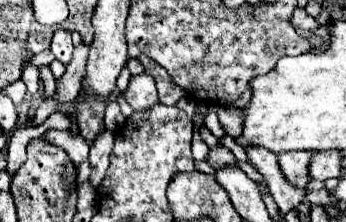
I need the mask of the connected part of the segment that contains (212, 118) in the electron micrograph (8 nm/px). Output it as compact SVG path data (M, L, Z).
M208 105L206 107L204 125L212 131L212 135L216 135L216 137L222 137L224 135L224 129L222 129L222 125L218 121L218 105Z

